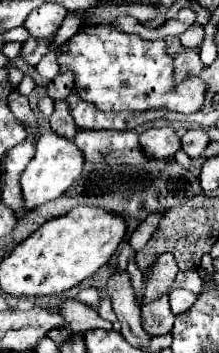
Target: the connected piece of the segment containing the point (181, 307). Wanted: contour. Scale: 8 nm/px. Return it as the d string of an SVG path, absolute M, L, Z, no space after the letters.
M173 289L169 293L169 305L171 305L171 311L173 315L179 315L179 313L185 313L197 299L197 293L191 293L191 291L185 291L185 289Z

